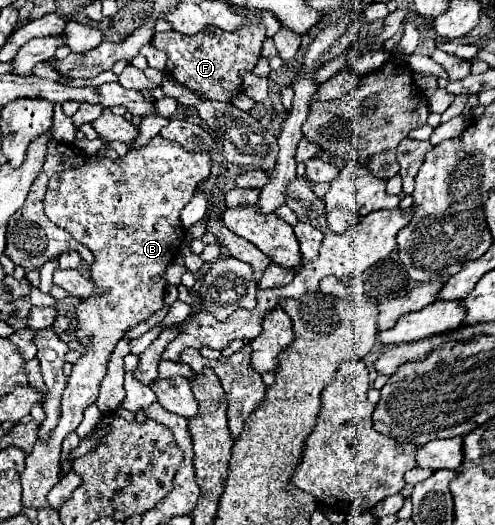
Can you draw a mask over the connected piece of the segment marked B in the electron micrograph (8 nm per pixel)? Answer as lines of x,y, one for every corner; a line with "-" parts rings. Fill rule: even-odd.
154,136
146,146
138,150
130,150
124,158
118,162
112,162
108,158
98,160
96,156
90,156
84,166
58,172
50,178
46,198
44,198
44,212
46,216
66,232
70,232
80,244
92,250
94,264
90,266
90,278
98,284
100,292
94,294
88,300
82,300
76,306
76,320
78,320
78,340
88,346
86,354
74,362
72,376
68,378
68,384
64,388
62,396
62,412
58,426
50,432
46,440
38,440
34,444
32,454
26,456
26,468
20,476
22,480
22,502
24,506
34,508
46,508
46,494
52,486
60,480
60,446
62,440
78,428
82,422
84,410
96,402
98,388
102,378
106,376
106,364
108,358
118,344
118,340
124,336
128,328
134,324
148,320
154,312
162,308
162,298
166,292
166,280
164,270
166,266
178,256
178,250
184,242
184,228
180,224
180,212
182,208
192,200
194,190
200,180
204,180
210,174
212,160
208,154
192,154
180,148
178,144
172,144
164,140
162,136

